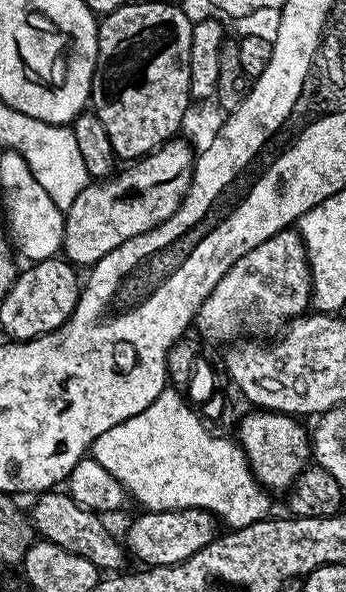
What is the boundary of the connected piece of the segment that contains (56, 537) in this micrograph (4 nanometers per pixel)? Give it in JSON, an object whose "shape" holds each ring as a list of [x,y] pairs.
{"shape":[[[42,492],[36,495],[34,502],[37,503],[33,506],[31,526],[44,541],[54,542],[56,546],[67,552],[75,552],[75,556],[83,556],[91,560],[91,564],[95,564],[98,571],[121,572],[126,569],[126,551],[122,543],[120,541],[117,543],[113,539],[112,532],[101,523],[104,522],[102,515],[86,510],[67,492]]]}

